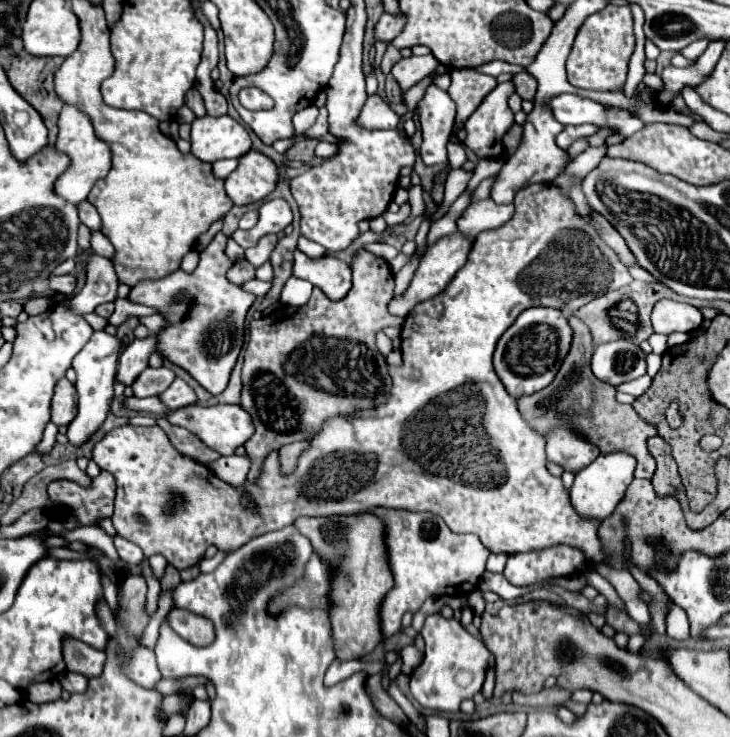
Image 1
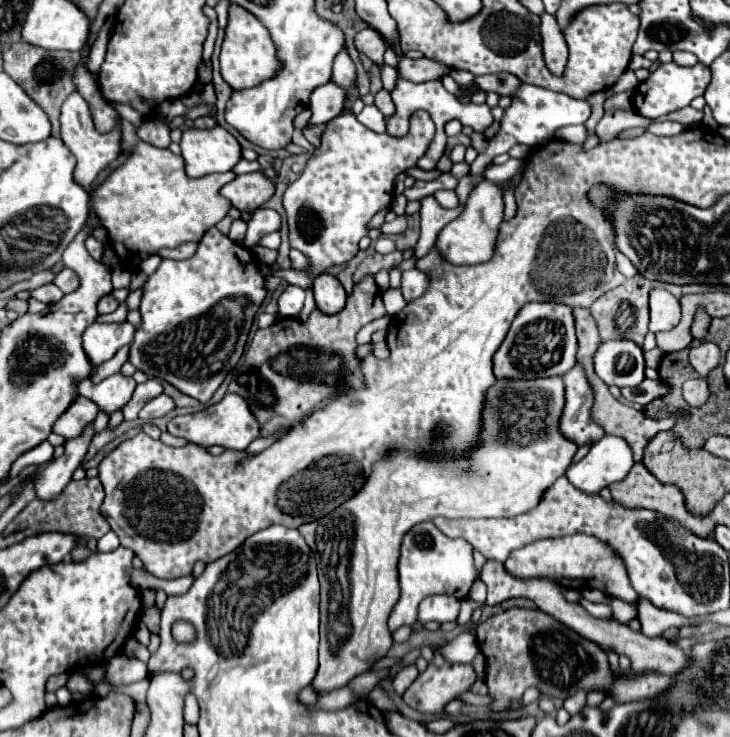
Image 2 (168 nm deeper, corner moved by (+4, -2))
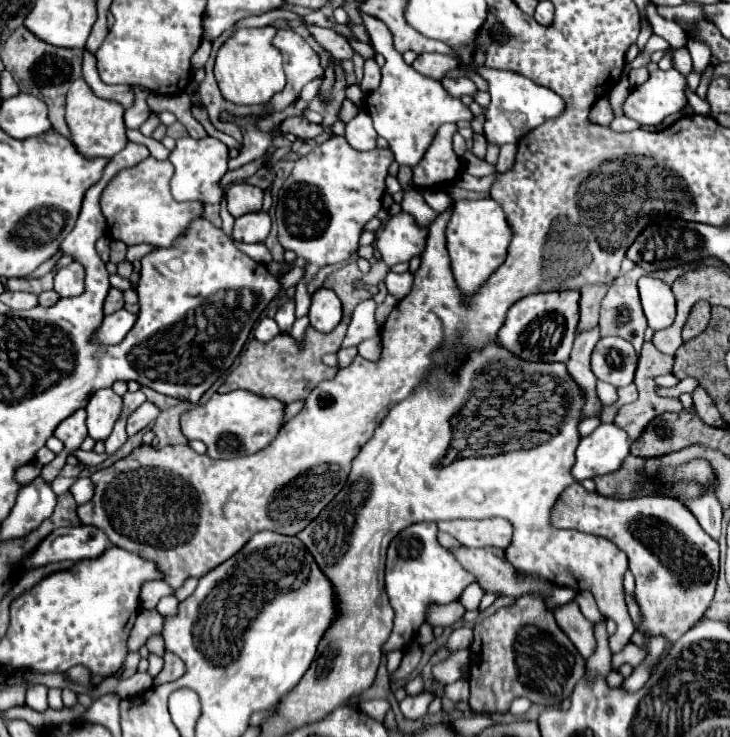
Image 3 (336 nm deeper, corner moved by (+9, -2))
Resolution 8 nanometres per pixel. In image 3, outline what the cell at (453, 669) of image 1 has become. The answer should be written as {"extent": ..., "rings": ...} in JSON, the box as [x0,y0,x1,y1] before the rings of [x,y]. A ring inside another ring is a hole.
{"extent":[400,693,432,719],"rings":[[[420,693],[414,697],[406,697],[404,701],[400,701],[400,711],[406,719],[422,719],[428,713],[428,705],[432,701],[430,693]]]}

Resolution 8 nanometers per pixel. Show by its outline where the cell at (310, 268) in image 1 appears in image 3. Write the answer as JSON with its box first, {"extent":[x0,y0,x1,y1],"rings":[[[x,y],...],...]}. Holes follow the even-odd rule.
{"extent":[308,289,342,333],"rings":[[[318,289],[312,295],[308,317],[310,327],[314,327],[318,333],[330,333],[342,321],[342,303],[340,299],[336,299],[336,293],[328,289]]]}

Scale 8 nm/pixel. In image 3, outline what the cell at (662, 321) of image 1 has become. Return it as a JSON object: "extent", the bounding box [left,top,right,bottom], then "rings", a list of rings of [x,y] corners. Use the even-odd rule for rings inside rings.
{"extent":[638,275,676,331],"rings":[[[650,275],[638,281],[638,289],[648,327],[652,327],[654,331],[670,327],[676,317],[676,301],[672,289],[664,281]]]}

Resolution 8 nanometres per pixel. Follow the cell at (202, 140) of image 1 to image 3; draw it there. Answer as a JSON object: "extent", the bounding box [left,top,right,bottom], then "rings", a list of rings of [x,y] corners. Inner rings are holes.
{"extent":[170,137,228,205],"rings":[[[182,137],[176,141],[174,151],[170,153],[170,163],[174,165],[170,191],[176,201],[200,201],[204,205],[220,204],[224,195],[220,179],[228,171],[228,147],[224,143],[214,137]]]}

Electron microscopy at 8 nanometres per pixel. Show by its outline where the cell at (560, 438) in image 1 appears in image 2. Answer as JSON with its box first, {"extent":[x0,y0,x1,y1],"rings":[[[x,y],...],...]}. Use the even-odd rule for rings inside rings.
{"extent":[559,363,605,447],"rings":[[[577,363],[571,371],[567,371],[563,375],[563,383],[565,383],[565,407],[559,419],[559,433],[565,439],[573,441],[577,447],[597,443],[597,439],[601,439],[605,433],[591,419],[593,391],[587,383],[583,367]]]}

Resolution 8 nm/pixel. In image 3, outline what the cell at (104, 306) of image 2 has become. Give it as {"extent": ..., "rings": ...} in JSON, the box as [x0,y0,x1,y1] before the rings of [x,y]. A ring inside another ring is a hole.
{"extent":[104,289,124,315],"rings":[[[110,289],[106,303],[104,303],[104,313],[110,315],[110,313],[122,309],[122,307],[124,307],[124,293],[120,289]]]}

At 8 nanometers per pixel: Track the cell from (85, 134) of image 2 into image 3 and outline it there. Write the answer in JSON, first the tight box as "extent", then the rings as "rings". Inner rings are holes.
{"extent":[66,77,128,157],"rings":[[[82,77],[72,83],[66,97],[66,123],[72,131],[74,145],[86,157],[114,157],[126,147],[128,137],[126,137],[126,127],[122,117],[124,117],[124,107],[116,101],[96,97],[90,85]]]}

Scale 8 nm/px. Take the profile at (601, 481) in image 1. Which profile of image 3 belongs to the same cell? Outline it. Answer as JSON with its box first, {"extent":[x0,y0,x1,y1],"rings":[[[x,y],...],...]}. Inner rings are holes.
{"extent":[572,423,630,481],"rings":[[[600,423],[588,437],[580,439],[572,475],[582,481],[618,471],[628,453],[630,439],[626,431],[620,429],[616,423]]]}

